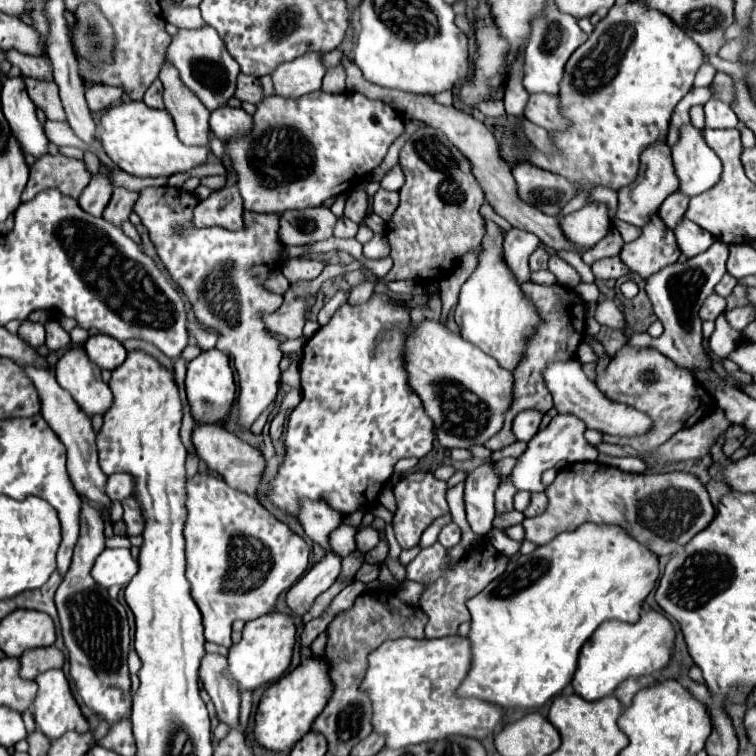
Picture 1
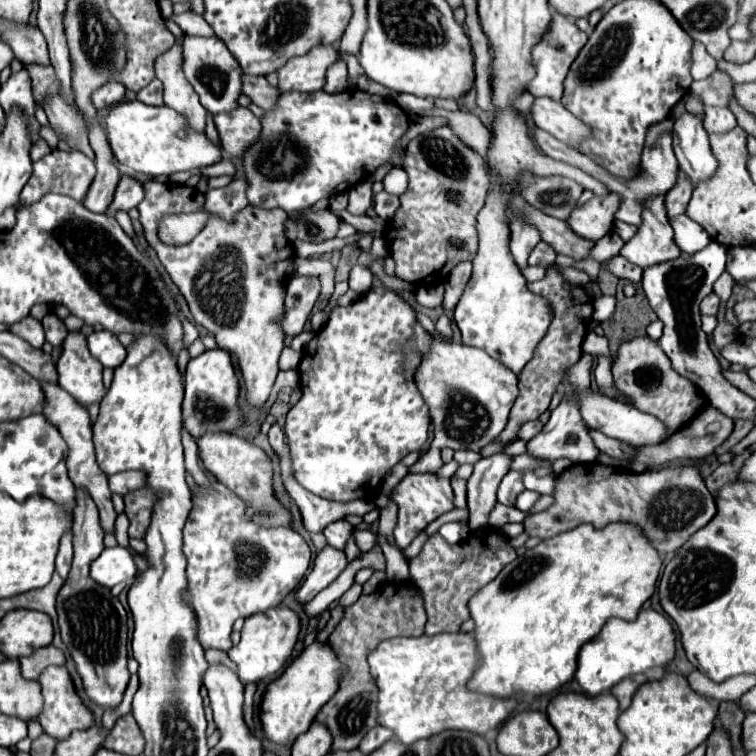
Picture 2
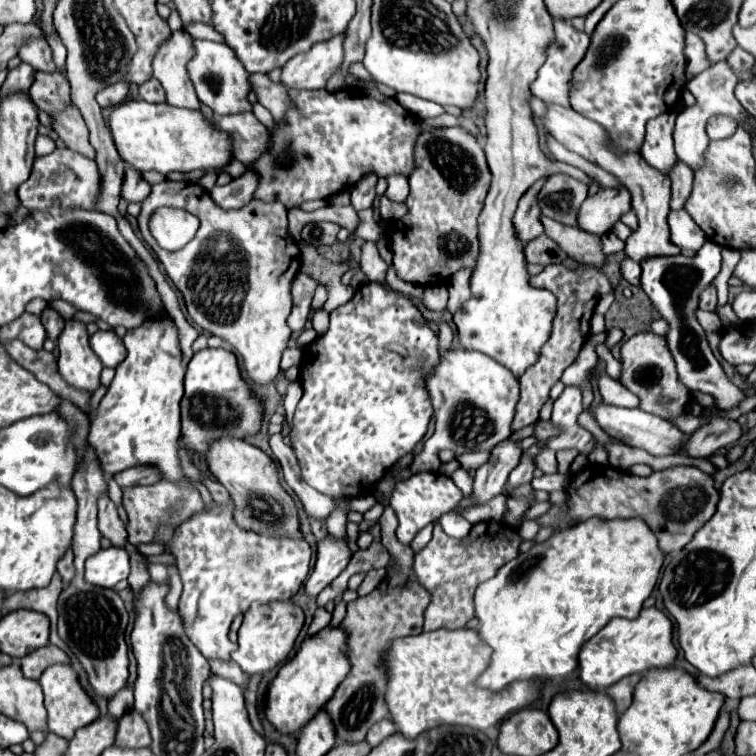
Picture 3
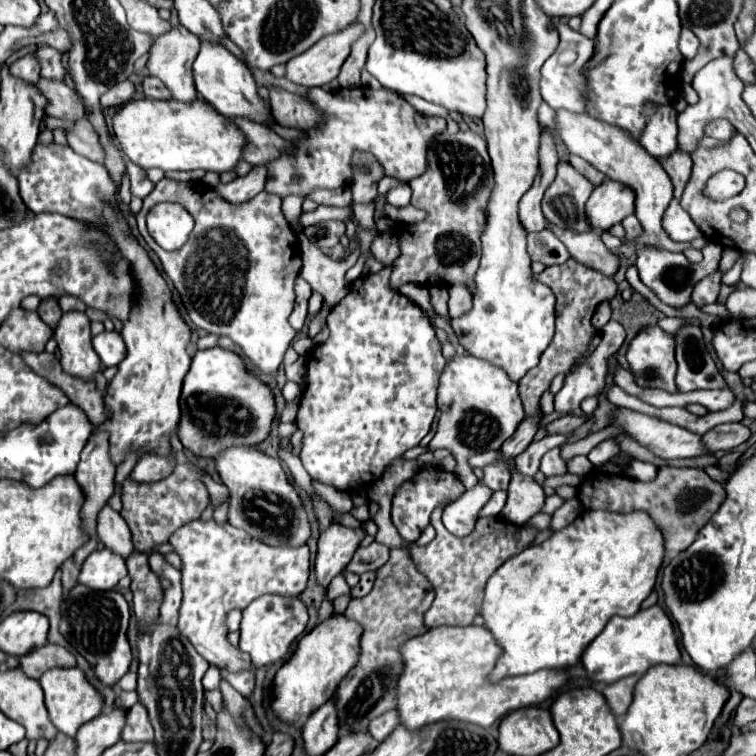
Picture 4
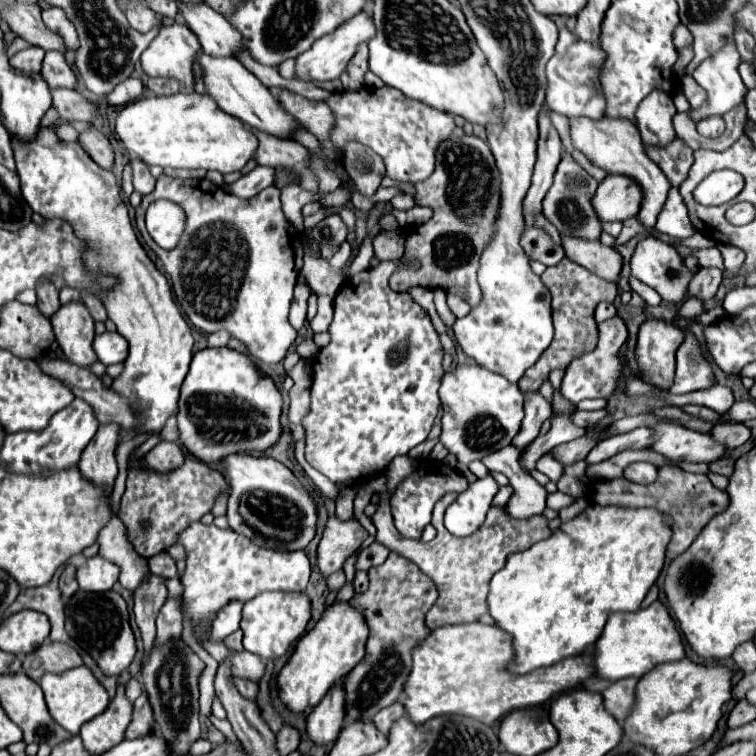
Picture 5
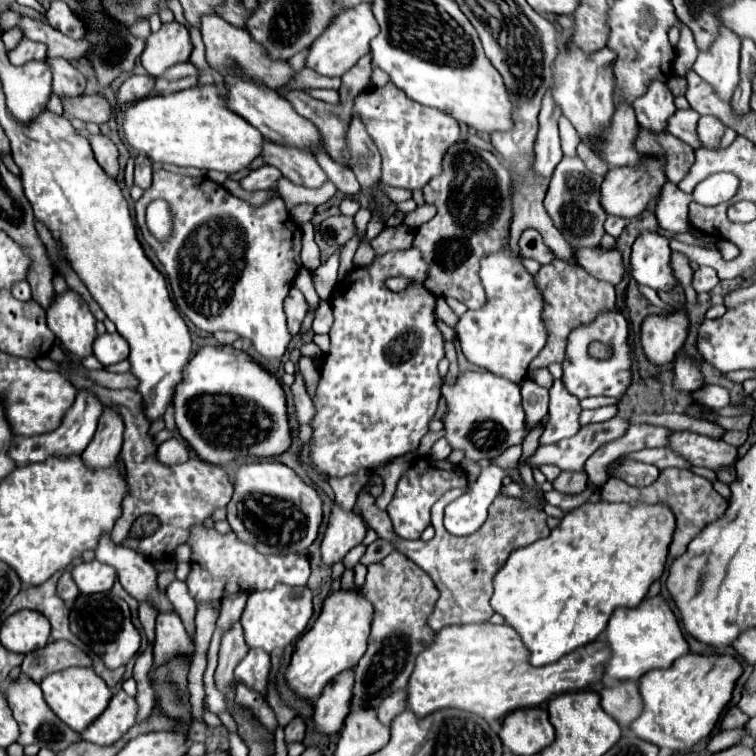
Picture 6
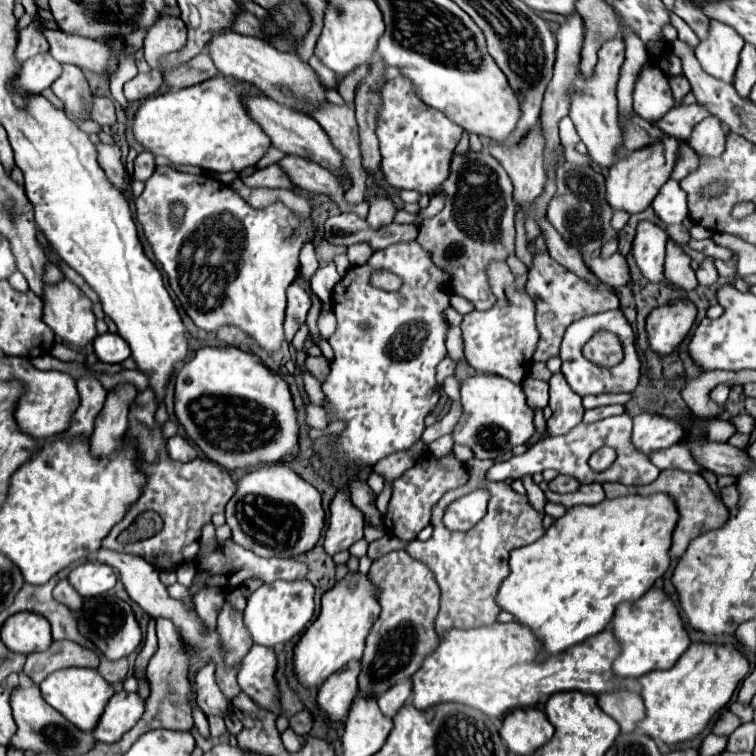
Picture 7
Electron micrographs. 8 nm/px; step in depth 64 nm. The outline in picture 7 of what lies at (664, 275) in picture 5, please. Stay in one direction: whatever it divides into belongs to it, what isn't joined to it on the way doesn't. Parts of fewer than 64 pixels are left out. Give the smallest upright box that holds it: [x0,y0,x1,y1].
[632,220,668,282]

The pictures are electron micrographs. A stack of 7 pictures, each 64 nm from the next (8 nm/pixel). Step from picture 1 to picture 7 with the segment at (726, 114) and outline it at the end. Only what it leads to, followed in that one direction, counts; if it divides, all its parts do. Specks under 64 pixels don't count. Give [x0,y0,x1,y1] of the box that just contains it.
[688,116,726,156]

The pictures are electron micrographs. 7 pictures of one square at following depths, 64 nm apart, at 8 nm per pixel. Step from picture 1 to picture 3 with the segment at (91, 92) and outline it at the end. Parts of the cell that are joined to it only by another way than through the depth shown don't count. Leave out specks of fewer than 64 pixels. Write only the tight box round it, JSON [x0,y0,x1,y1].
[96,80,128,108]

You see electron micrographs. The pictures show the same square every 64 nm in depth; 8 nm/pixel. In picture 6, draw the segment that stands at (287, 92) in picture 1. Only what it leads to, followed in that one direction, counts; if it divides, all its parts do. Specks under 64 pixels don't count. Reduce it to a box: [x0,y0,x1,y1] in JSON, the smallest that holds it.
[306,2,380,76]

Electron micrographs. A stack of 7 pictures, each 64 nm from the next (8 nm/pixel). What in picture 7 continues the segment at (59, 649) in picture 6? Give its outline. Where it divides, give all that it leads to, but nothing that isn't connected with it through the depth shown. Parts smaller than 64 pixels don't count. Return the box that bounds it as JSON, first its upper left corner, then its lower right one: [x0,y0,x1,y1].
[24,640,100,684]

